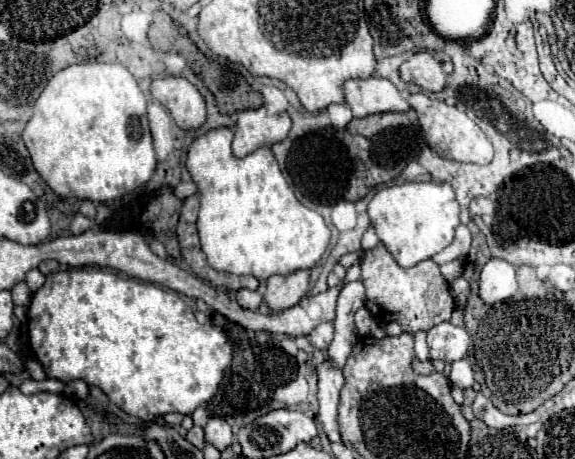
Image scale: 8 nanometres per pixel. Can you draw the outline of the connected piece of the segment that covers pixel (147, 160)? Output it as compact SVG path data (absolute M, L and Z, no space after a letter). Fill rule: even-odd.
M79 63L79 65L69 65L67 69L63 69L57 75L53 75L53 79L47 83L43 93L35 101L33 117L29 119L29 123L27 123L25 131L23 131L23 141L25 141L27 149L29 149L33 167L43 177L43 181L53 189L53 193L59 195L59 197L75 197L75 199L87 199L87 201L93 201L93 203L111 205L119 197L135 191L137 187L143 187L151 179L151 175L155 171L157 161L155 161L155 149L153 149L153 139L151 139L151 133L149 133L145 105L147 105L145 95L141 93L135 77L123 65L117 65L117 63Z

